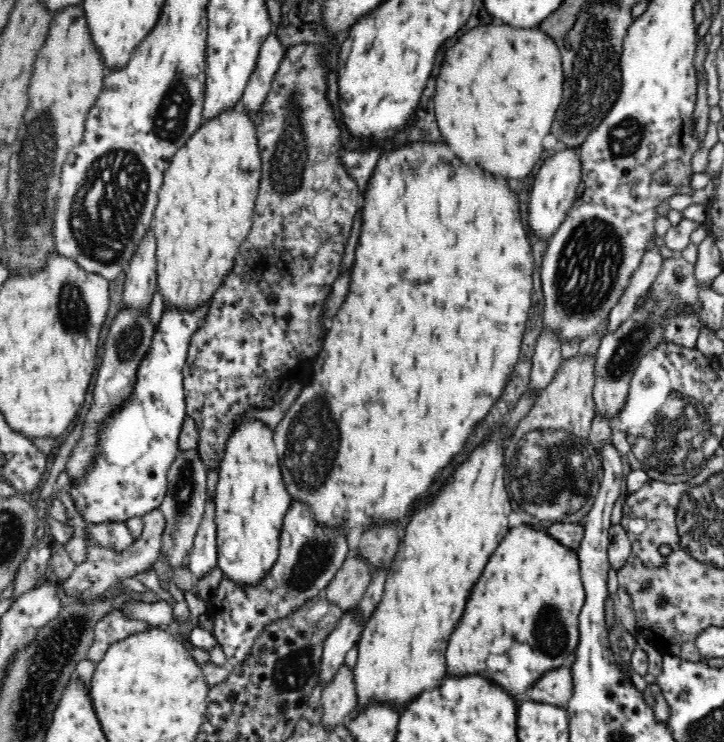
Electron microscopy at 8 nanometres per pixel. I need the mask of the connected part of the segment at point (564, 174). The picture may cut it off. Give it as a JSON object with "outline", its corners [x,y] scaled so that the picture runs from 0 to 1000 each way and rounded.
{"outline":[[[796,198],[771,202],[768,208],[757,210],[749,218],[749,226],[738,243],[738,251],[732,259],[732,275],[729,275],[731,301],[740,318],[749,319],[750,323],[760,323],[797,268],[796,253],[804,244],[804,217]]]}

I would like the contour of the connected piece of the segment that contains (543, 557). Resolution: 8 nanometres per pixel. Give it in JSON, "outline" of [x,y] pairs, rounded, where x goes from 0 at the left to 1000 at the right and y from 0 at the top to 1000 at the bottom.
{"outline":[[[727,704],[715,709],[707,709],[702,713],[698,724],[688,732],[682,744],[675,749],[671,763],[666,767],[666,779],[660,778],[655,790],[648,795],[648,803],[644,805],[644,819],[638,823],[633,841],[627,844],[622,863],[619,863],[619,873],[616,873],[616,895],[619,895],[619,906],[624,908],[666,908],[671,914],[685,916],[688,922],[693,922],[699,930],[704,930],[704,935],[710,935],[710,942],[715,946],[725,943],[725,930],[740,915],[746,915],[753,906],[775,899],[783,895],[782,887],[787,884],[800,868],[800,833],[801,825],[809,811],[809,794],[804,784],[804,772],[801,772],[801,753],[798,745],[791,739],[776,735],[760,716],[731,708]]]}

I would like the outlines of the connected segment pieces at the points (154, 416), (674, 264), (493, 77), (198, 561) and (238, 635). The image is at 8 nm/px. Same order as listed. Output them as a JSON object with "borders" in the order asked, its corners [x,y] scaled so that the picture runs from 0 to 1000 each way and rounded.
{"borders":[[[[291,406],[253,418],[242,412],[228,412],[221,431],[214,438],[204,473],[196,480],[188,501],[184,527],[169,540],[169,544],[151,555],[134,571],[128,613],[115,640],[101,644],[95,658],[102,691],[115,701],[115,706],[174,706],[177,701],[196,699],[210,687],[221,686],[231,663],[231,639],[240,623],[246,602],[246,590],[251,571],[258,562],[257,532],[253,524],[253,497],[265,453],[279,442],[290,425]]],[[[942,346],[917,348],[912,367],[894,391],[890,410],[881,410],[869,430],[862,431],[851,443],[840,446],[831,456],[823,480],[823,516],[820,518],[820,542],[823,555],[838,555],[840,563],[855,554],[869,524],[870,512],[891,476],[906,469],[917,458],[920,431],[936,427],[943,416],[953,425],[964,425],[965,376],[960,373],[960,357]]],[[[663,32],[638,46],[613,71],[602,102],[602,162],[616,191],[641,216],[663,210],[669,226],[696,240],[724,240],[749,213],[751,183],[760,181],[768,148],[776,137],[779,92],[768,57],[746,38],[704,38],[704,32]]],[[[283,671],[282,695],[273,708],[261,745],[261,765],[268,776],[279,779],[300,760],[300,709],[296,673]]],[[[403,673],[387,716],[384,749],[370,771],[347,788],[329,787],[308,774],[297,796],[283,809],[285,827],[294,838],[293,857],[307,872],[314,894],[322,899],[345,881],[351,861],[367,840],[412,822],[423,807],[448,795],[485,745],[478,710],[439,705],[428,679]]]]}

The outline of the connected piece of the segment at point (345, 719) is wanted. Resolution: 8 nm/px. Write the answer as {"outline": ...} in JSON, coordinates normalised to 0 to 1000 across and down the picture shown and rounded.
{"outline":[[[478,891],[468,895],[459,914],[446,925],[443,946],[449,964],[442,976],[481,976],[488,966],[483,961],[494,953],[494,931],[489,920],[489,902]]]}

